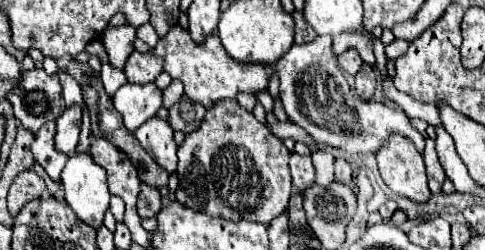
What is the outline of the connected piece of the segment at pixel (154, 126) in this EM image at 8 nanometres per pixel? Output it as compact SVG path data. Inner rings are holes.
M151 118L135 132L141 146L147 150L147 154L169 174L177 170L177 144L173 140L173 128L161 120Z

